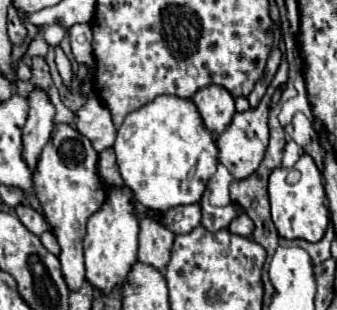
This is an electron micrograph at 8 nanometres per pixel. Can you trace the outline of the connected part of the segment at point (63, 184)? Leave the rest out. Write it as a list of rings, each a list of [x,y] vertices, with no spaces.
[[[56,124],[52,130],[52,138],[40,154],[36,176],[34,176],[34,192],[40,200],[46,220],[50,224],[52,234],[60,244],[60,264],[62,276],[70,290],[78,290],[84,284],[84,256],[82,256],[82,240],[86,234],[86,222],[92,214],[100,210],[100,204],[106,200],[106,188],[96,172],[98,152],[92,148],[90,140],[82,136],[78,130],[68,124]]]

